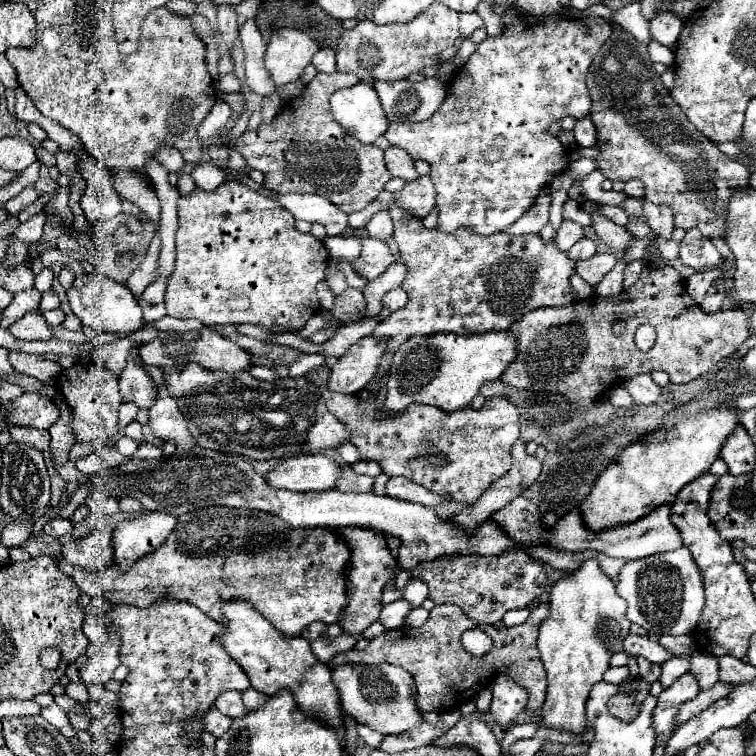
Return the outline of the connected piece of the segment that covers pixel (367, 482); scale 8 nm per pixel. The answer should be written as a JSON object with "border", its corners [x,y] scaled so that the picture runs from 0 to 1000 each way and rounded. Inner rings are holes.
{"border":[[[452,615],[452,634],[444,639],[444,647],[455,652],[487,652],[492,649],[492,639],[495,634],[468,626],[463,615]]]}

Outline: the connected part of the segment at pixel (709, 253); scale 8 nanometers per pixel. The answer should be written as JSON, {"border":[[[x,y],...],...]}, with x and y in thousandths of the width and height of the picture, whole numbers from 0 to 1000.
{"border":[[[913,303],[905,319],[899,321],[899,343],[910,353],[931,358],[947,353],[955,340],[939,316],[934,316],[923,303]]]}

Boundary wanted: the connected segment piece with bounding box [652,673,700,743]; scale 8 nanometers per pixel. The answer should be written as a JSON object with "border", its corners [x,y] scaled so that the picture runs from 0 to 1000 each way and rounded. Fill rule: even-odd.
{"border":[[[915,890],[902,893],[884,911],[873,917],[862,954],[865,954],[868,972],[876,983],[881,983],[892,967],[892,951],[899,933],[910,925],[918,925],[923,917],[926,917],[926,909],[923,909],[921,896],[915,896]]]}

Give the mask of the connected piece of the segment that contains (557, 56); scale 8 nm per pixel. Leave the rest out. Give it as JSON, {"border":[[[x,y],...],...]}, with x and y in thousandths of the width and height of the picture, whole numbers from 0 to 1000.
{"border":[[[690,20],[685,25],[683,33],[675,33],[664,41],[661,49],[643,49],[632,62],[630,67],[622,73],[619,83],[603,94],[598,110],[593,112],[593,123],[590,123],[590,131],[585,136],[585,142],[566,157],[566,160],[556,160],[556,163],[516,163],[508,181],[524,192],[524,194],[532,194],[540,200],[540,205],[545,210],[561,210],[569,216],[571,226],[569,226],[569,237],[577,247],[577,279],[579,279],[579,298],[577,303],[585,306],[585,308],[601,308],[603,303],[608,300],[616,300],[616,303],[624,303],[627,308],[635,308],[635,311],[651,311],[651,308],[659,308],[659,306],[667,306],[672,303],[677,295],[683,295],[696,279],[698,274],[704,271],[704,266],[709,263],[709,258],[714,258],[714,253],[720,253],[722,247],[728,247],[730,237],[735,231],[741,231],[743,226],[749,226],[751,221],[751,197],[746,192],[741,192],[741,187],[730,179],[722,176],[722,168],[730,163],[730,160],[738,160],[749,152],[757,152],[759,157],[770,157],[780,149],[780,126],[778,126],[778,118],[775,118],[775,97],[778,97],[778,89],[786,78],[786,73],[794,67],[794,62],[804,54],[810,44],[810,33],[802,30],[796,22],[778,22],[778,25],[743,25],[743,22],[701,22],[701,20]]]}

